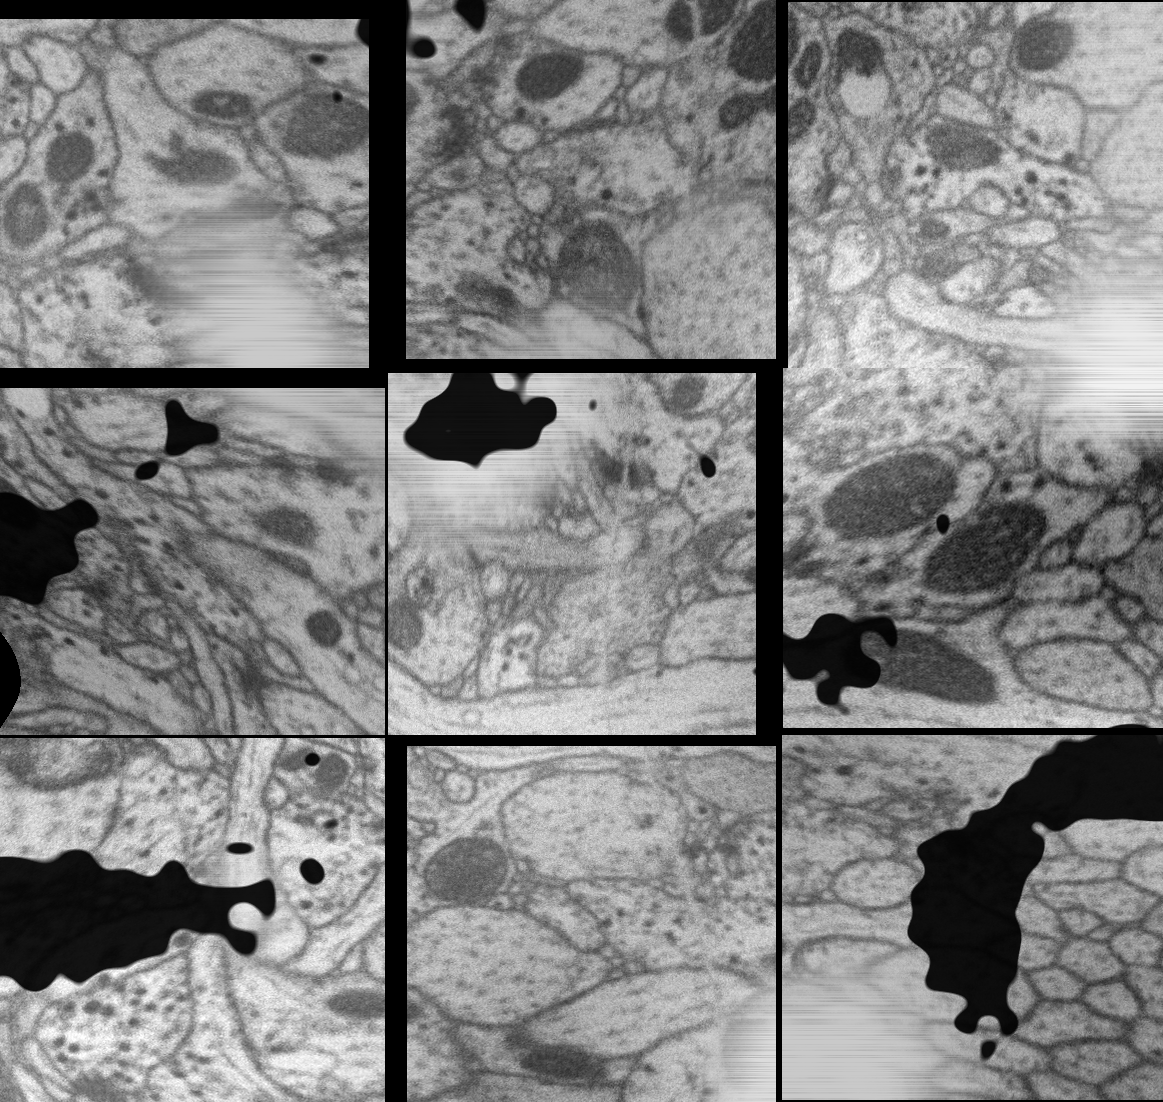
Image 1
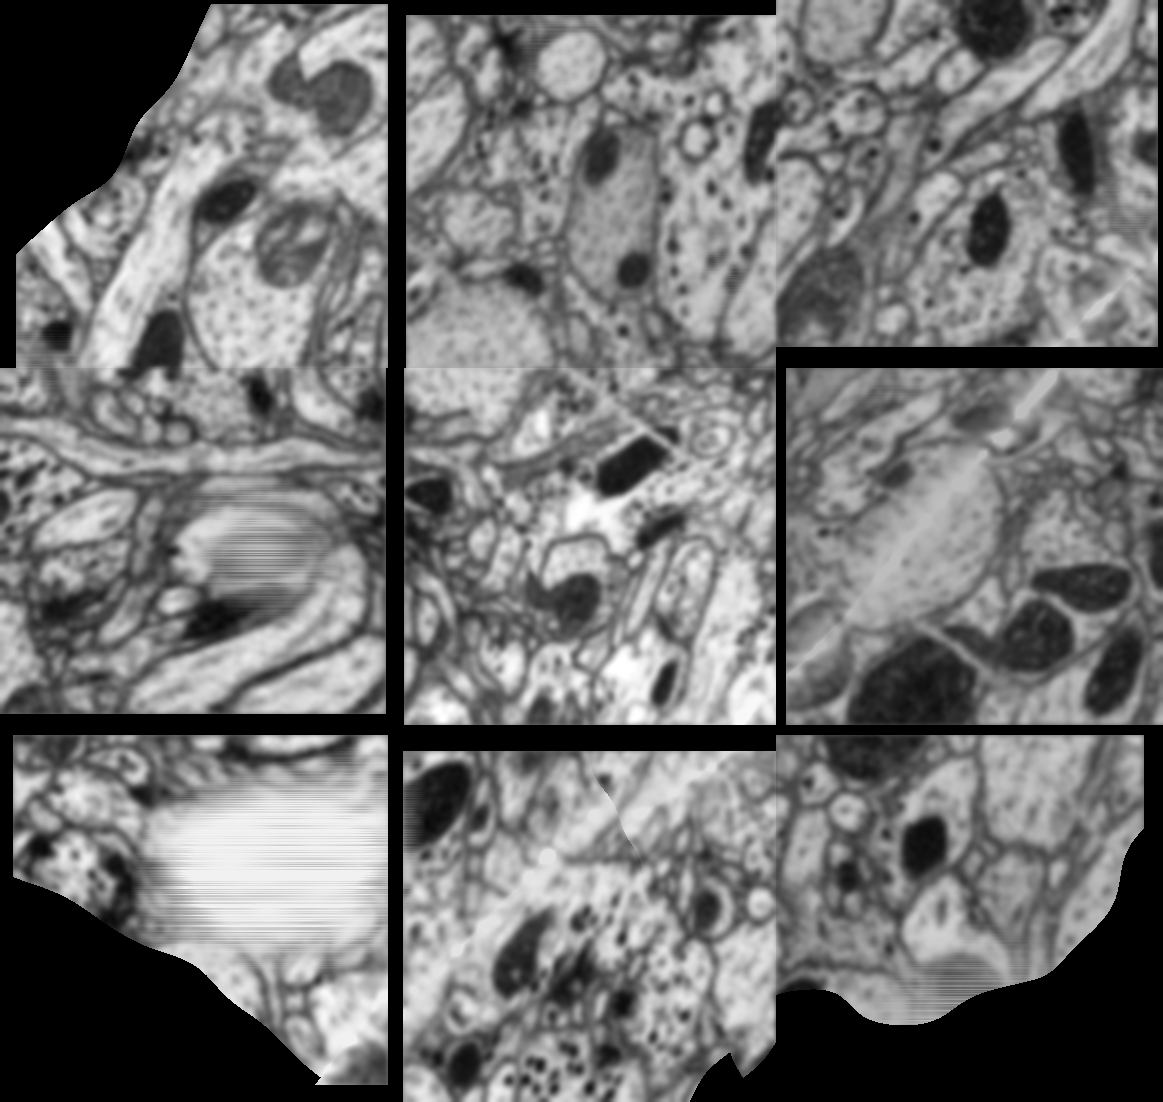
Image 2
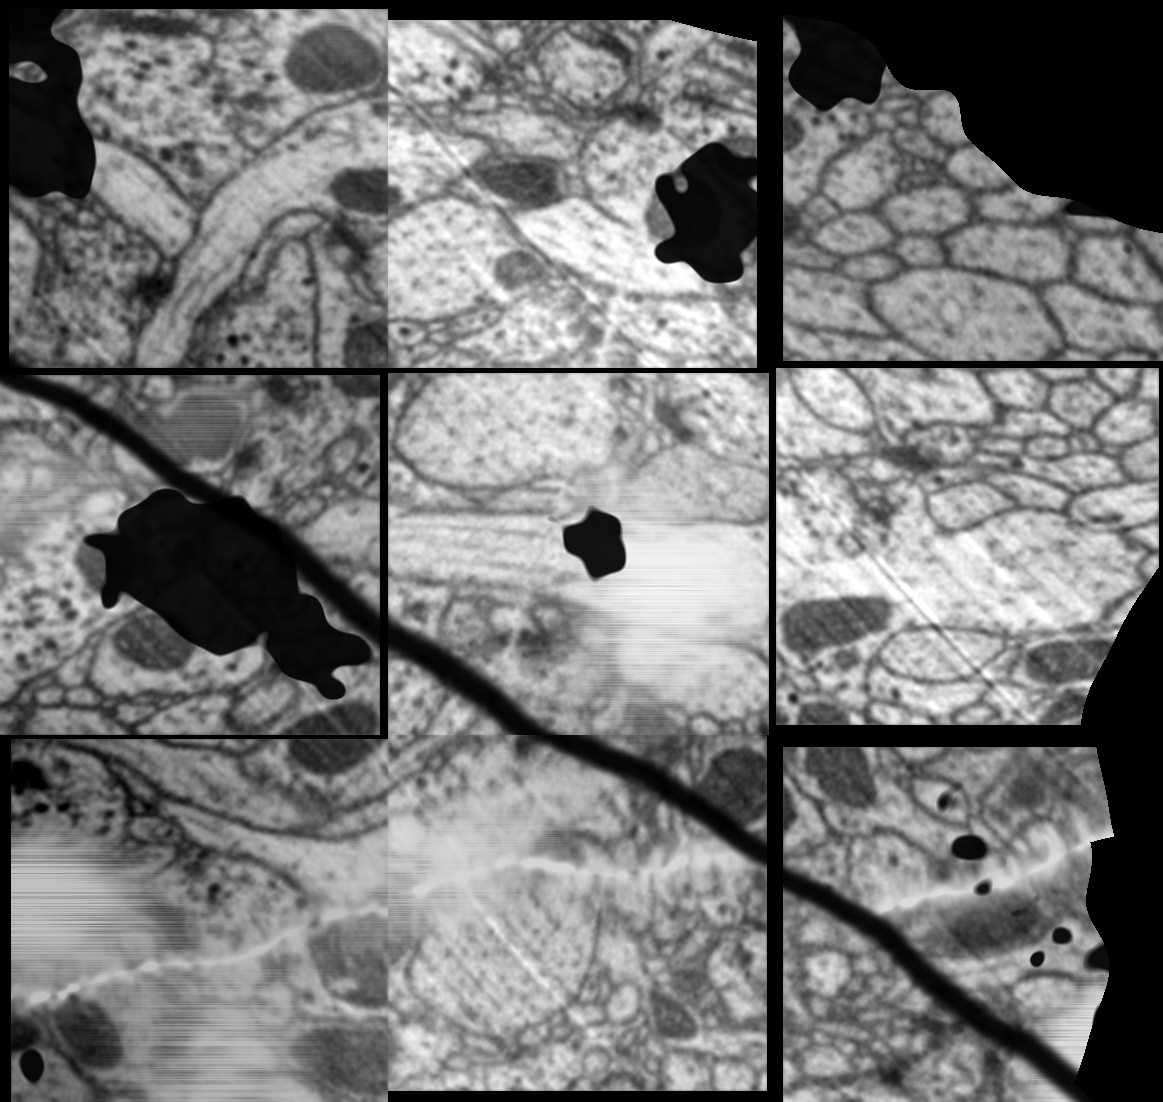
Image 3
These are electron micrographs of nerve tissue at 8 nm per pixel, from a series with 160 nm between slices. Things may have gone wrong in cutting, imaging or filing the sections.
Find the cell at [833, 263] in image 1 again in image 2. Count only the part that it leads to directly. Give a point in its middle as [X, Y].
[1073, 445]

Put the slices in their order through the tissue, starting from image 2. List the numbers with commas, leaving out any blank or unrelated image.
2, 3, 1

